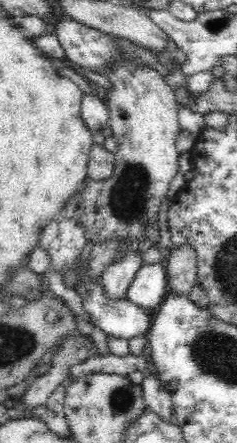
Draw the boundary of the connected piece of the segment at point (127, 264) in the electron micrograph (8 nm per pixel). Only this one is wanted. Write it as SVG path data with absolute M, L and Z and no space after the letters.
M126 252L119 260L110 263L102 273L100 284L111 300L127 299L127 292L141 267L141 256L137 252Z

